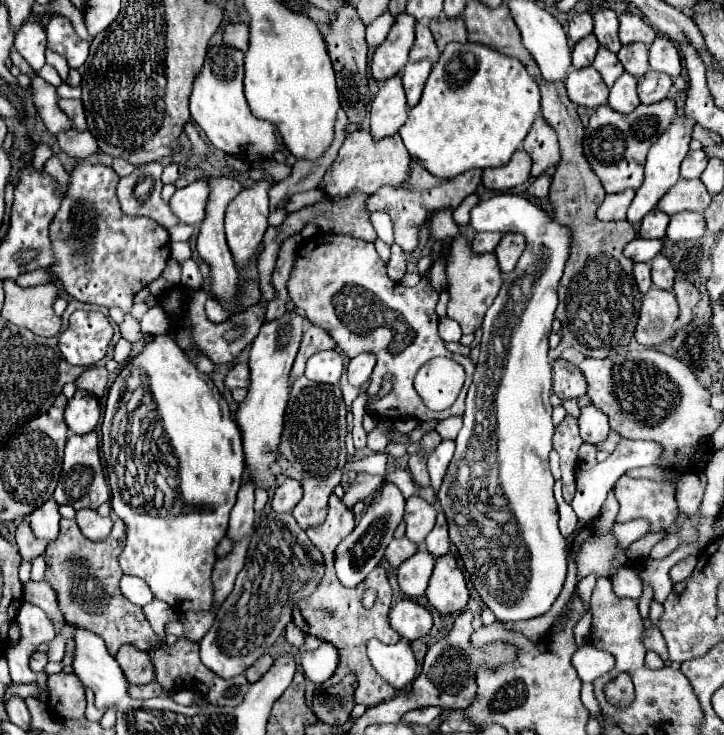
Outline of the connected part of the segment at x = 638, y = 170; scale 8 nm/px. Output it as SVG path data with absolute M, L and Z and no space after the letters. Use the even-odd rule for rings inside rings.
M671 97L653 105L639 105L629 115L617 113L609 105L595 109L585 129L583 153L591 169L601 179L607 193L621 193L625 189L641 187L647 151L661 137L661 133L669 127L669 123L673 121L673 115L675 115L675 101Z

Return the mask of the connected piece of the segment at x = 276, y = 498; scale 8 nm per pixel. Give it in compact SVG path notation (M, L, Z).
M285 477L279 487L275 489L275 495L271 499L271 509L275 513L287 513L291 511L303 497L303 487L297 479L291 479L291 477Z

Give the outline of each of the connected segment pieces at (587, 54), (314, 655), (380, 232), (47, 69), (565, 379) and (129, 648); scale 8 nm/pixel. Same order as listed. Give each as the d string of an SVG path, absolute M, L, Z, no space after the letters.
M591 33L587 37L583 37L581 41L577 41L573 45L573 67L581 69L581 67L589 67L593 63L593 57L599 49L599 41L597 37Z
M325 643L315 651L303 653L301 655L301 665L303 665L303 673L317 685L321 685L323 681L327 681L335 669L337 669L337 649L333 649L333 645Z
M373 211L369 219L377 231L377 237L383 239L387 245L391 245L393 243L393 225L391 225L389 215L385 211Z
M45 63L45 65L43 65L39 71L37 71L37 75L39 75L41 79L45 79L47 83L55 85L55 87L61 83L61 77L57 75L57 71L55 71L51 65L47 65L47 63Z
M557 359L553 363L553 393L559 399L577 399L587 393L587 381L573 363Z
M129 643L121 645L115 655L115 661L123 669L123 675L133 685L145 685L155 679L155 667L147 651L141 651Z

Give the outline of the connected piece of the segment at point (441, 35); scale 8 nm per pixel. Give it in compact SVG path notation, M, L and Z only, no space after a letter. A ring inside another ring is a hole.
M459 17L453 19L429 19L429 29L437 41L439 51L445 49L447 43L451 41L459 41L465 43L467 41L467 29L465 25L461 25Z

